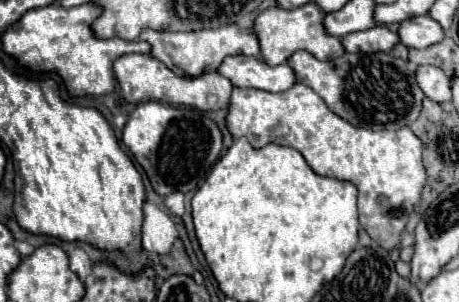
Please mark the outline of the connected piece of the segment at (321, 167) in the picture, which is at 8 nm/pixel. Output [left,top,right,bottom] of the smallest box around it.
[226,84,426,250]

